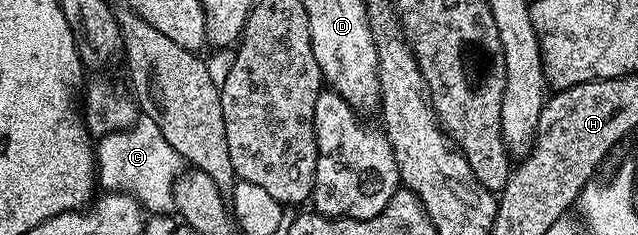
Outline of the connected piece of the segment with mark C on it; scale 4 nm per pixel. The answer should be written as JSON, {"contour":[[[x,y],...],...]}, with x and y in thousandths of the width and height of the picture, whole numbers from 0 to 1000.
{"contour":[[[226,498],[221,519],[201,528],[188,562],[163,574],[152,613],[152,774],[169,813],[193,813],[212,830],[219,864],[227,868],[232,898],[243,911],[270,906],[274,894],[274,779],[282,753],[284,668],[273,638],[270,613],[259,596],[241,511]]]}

